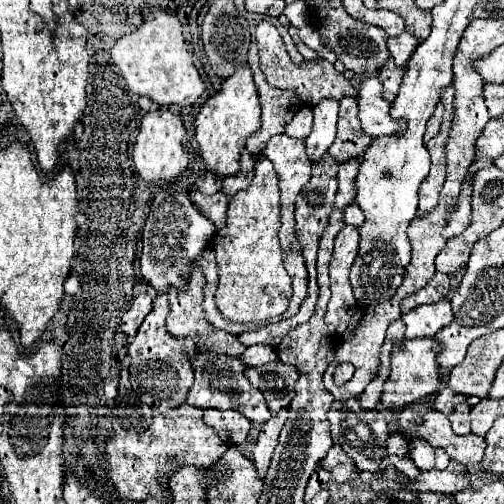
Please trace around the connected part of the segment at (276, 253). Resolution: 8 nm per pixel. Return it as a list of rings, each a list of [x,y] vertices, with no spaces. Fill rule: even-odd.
[[[258,157],[252,183],[228,201],[226,225],[214,237],[214,253],[220,275],[216,305],[226,319],[238,323],[264,323],[288,309],[292,285],[282,265],[278,227],[280,191],[276,171],[266,157]]]

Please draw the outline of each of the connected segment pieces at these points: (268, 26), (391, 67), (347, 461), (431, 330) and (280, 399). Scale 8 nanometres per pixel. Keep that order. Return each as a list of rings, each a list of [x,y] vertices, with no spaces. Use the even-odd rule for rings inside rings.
[[[262,21],[260,25],[256,25],[256,41],[258,41],[260,67],[262,67],[264,75],[266,75],[266,81],[272,87],[296,89],[296,95],[300,97],[300,101],[304,105],[314,107],[314,105],[318,105],[326,97],[332,97],[332,99],[340,99],[344,95],[352,95],[354,99],[358,97],[356,87],[342,73],[338,73],[332,63],[322,59],[322,61],[304,61],[302,65],[294,65],[292,59],[288,57],[286,49],[284,49],[284,43],[282,43],[282,37],[280,37],[278,29],[272,23]]]
[[[390,57],[388,63],[384,63],[384,67],[380,67],[378,71],[378,79],[384,83],[384,99],[388,103],[392,103],[398,95],[398,89],[400,89],[400,83],[402,83],[402,77],[404,77],[404,69],[402,67],[396,67],[394,59]]]
[[[336,443],[330,447],[328,455],[320,461],[320,467],[324,467],[332,475],[332,479],[338,483],[346,483],[352,477],[356,477],[356,473],[358,473],[352,459]]]
[[[440,301],[434,305],[420,305],[412,309],[410,313],[402,315],[404,325],[406,325],[406,339],[416,339],[416,337],[434,337],[436,331],[452,323],[452,309],[450,301]]]
[[[282,361],[248,367],[246,375],[252,385],[264,391],[264,399],[272,413],[278,413],[290,405],[294,395],[294,383],[300,377],[294,365],[286,365]]]

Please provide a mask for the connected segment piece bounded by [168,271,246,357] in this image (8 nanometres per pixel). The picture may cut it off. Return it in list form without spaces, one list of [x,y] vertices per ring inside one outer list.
[[[194,271],[194,273],[192,273],[192,279],[190,279],[190,283],[188,283],[188,291],[178,293],[174,305],[170,305],[168,331],[172,331],[172,335],[190,339],[194,345],[202,345],[202,347],[210,345],[210,347],[214,347],[214,349],[218,349],[218,351],[222,351],[222,353],[228,351],[228,355],[240,357],[240,355],[246,351],[246,347],[238,341],[236,335],[232,335],[232,333],[228,333],[228,331],[220,331],[220,329],[212,327],[212,325],[206,321],[202,301],[204,301],[204,273]]]

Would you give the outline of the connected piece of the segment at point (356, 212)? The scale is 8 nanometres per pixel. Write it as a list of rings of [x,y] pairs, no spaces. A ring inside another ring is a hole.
[[[350,203],[344,209],[344,221],[346,221],[346,225],[354,225],[354,227],[360,227],[364,223],[364,213],[360,211],[360,207],[356,203]]]

